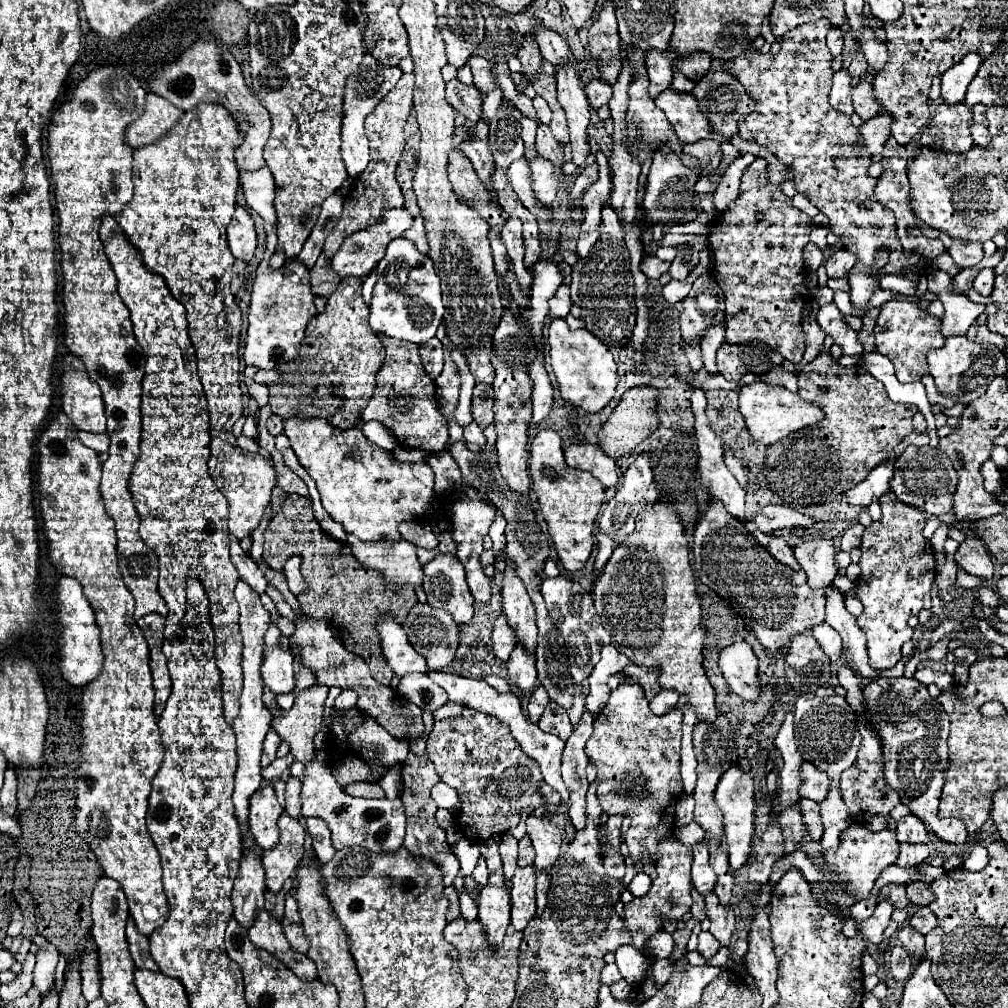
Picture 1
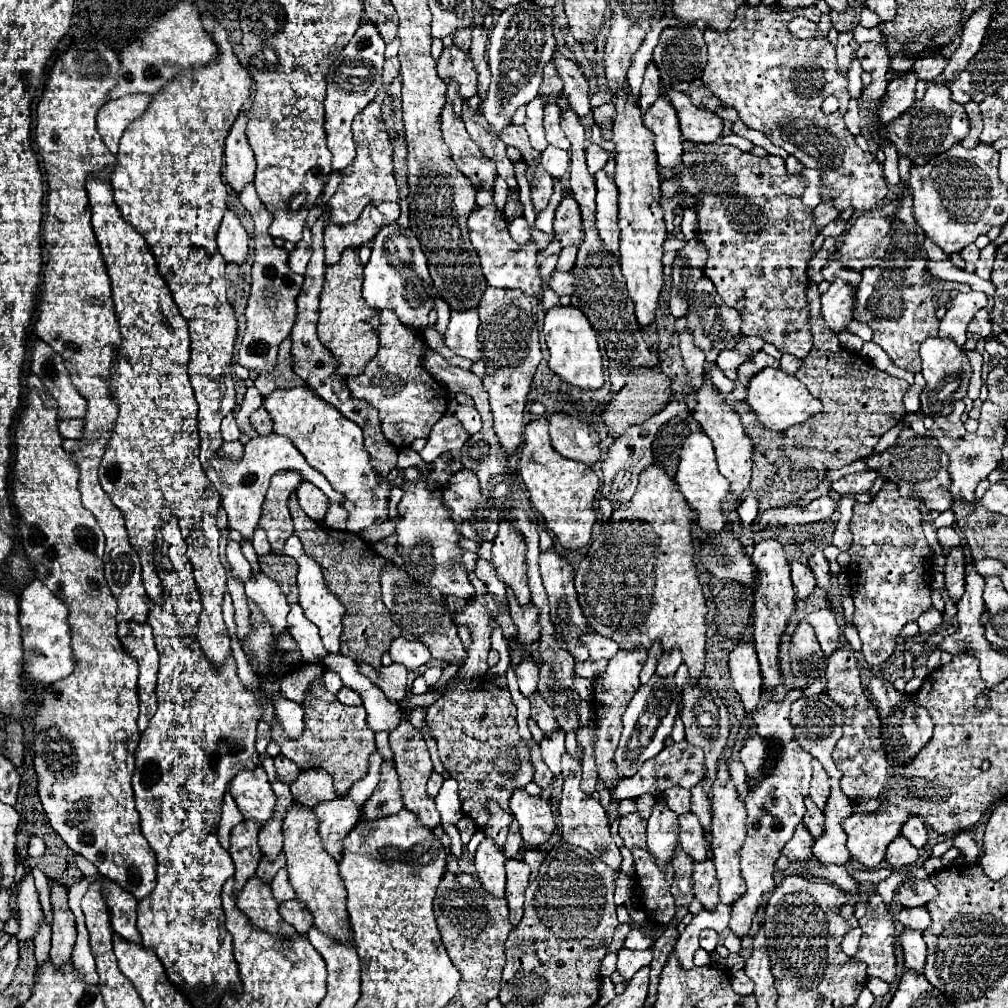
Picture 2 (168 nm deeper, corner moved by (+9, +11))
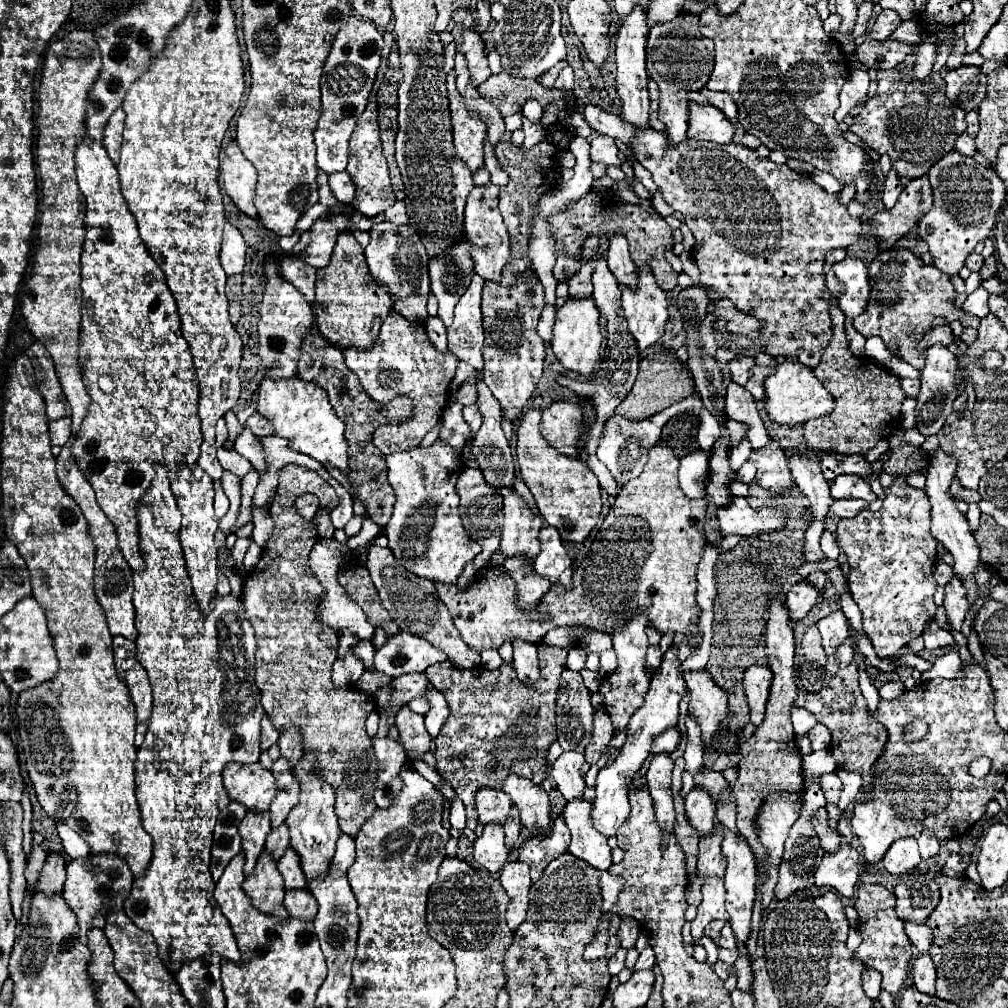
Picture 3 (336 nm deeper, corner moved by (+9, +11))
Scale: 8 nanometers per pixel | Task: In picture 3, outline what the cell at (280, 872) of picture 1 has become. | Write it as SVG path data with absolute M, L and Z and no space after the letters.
M278 758L272 766L272 774L276 778L276 788L278 794L270 804L270 820L272 820L272 828L278 828L280 824L284 824L288 812L298 804L298 782L292 776L292 770L288 766L286 758Z

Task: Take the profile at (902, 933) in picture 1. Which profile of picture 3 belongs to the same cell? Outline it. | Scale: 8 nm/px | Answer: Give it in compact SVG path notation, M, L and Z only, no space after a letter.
M918 954L914 958L914 966L912 966L912 980L914 986L918 986L922 992L926 994L934 994L934 980L936 980L936 970L932 964L930 954Z

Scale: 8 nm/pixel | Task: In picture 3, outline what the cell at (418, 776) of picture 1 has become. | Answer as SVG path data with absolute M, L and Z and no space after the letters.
M400 708L396 716L396 726L400 730L400 746L404 748L408 762L422 760L426 752L430 752L432 736L424 726L424 716L412 712L410 708Z

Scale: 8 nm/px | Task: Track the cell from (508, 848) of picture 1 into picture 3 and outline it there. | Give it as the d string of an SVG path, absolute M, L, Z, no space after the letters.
M482 788L476 794L476 812L478 812L478 820L480 824L488 826L488 824L498 824L502 826L506 822L506 816L512 808L512 800L510 796L506 796L506 792L502 790L492 790L492 788Z

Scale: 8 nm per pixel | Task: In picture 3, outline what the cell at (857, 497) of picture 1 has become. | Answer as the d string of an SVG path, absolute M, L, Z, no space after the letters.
M842 474L834 480L834 486L830 486L832 498L862 498L866 502L876 502L876 494L870 488L870 482L856 474Z

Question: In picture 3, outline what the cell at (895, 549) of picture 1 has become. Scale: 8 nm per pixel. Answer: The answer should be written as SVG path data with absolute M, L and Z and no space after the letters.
M896 478L892 482L890 488L886 488L886 498L882 502L882 508L878 512L868 512L868 510L862 510L858 512L854 518L842 518L838 528L836 528L836 534L838 534L838 542L840 542L840 548L844 550L844 554L848 556L848 564L850 564L850 576L848 576L848 582L850 582L850 592L852 592L852 598L854 602L858 604L860 612L862 612L862 626L864 626L864 632L868 634L878 658L894 658L902 646L906 646L912 638L920 636L922 630L924 630L924 624L928 620L934 618L934 610L936 610L936 604L934 604L934 592L936 592L936 580L932 576L932 568L934 568L934 562L936 562L936 540L930 536L930 502L926 498L926 494L922 490L916 490L912 488L906 478Z

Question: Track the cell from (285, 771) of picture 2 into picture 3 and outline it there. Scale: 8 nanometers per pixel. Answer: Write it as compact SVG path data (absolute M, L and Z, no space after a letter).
M292 726L292 728L286 728L286 732L280 734L278 746L280 746L280 754L282 754L282 756L288 756L292 768L294 768L296 762L304 756L302 746L300 746L300 734L298 734L298 730L294 730L294 726Z

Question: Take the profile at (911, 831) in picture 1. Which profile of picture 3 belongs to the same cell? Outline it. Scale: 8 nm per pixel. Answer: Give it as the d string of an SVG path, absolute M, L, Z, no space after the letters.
M922 830L922 834L918 836L918 846L920 846L920 854L922 854L922 858L926 860L926 858L932 858L932 856L938 852L940 842L938 842L938 838L934 836L934 832L930 832L930 830Z

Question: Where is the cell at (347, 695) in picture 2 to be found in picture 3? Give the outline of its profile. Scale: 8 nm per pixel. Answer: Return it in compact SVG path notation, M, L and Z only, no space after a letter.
M366 670L364 674L360 676L360 680L354 684L354 688L356 688L358 692L364 692L364 694L372 696L380 686L384 686L384 684L388 684L392 680L392 678L382 674L381 672Z

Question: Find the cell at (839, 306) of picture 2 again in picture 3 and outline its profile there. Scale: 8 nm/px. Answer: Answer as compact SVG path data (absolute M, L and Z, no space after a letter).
M846 258L832 264L830 268L838 282L844 286L844 292L838 296L838 306L846 318L856 318L870 300L870 286L866 276L866 262L860 258Z

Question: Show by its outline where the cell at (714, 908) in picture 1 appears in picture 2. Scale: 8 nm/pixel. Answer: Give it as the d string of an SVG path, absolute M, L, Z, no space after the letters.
M712 860L694 864L694 896L702 902L706 910L714 910L718 904L718 878Z

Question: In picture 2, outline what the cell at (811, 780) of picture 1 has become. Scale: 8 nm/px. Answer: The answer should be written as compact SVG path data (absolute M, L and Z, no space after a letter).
M818 760L812 762L812 768L814 768L814 778L812 778L812 784L810 784L810 798L814 800L814 804L820 810L824 810L826 808L826 800L830 796L828 774L826 774L826 770L822 768L822 764Z

